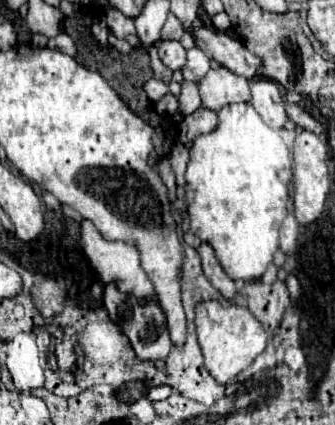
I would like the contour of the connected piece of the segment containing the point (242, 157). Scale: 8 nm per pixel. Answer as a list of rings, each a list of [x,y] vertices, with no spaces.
[[[247,102],[243,104],[229,104],[225,108],[219,110],[219,126],[203,136],[197,136],[197,140],[193,142],[191,148],[191,162],[187,166],[187,210],[189,210],[189,220],[191,220],[191,232],[197,234],[201,240],[209,242],[221,262],[221,266],[225,268],[225,272],[233,278],[233,280],[257,280],[261,278],[261,274],[265,272],[265,268],[273,262],[273,254],[279,248],[279,226],[283,222],[283,218],[287,216],[287,202],[289,202],[289,186],[287,182],[281,180],[281,170],[291,168],[291,150],[285,146],[285,142],[281,140],[279,132],[273,130],[271,126],[267,126],[261,116],[255,112],[255,108]]]

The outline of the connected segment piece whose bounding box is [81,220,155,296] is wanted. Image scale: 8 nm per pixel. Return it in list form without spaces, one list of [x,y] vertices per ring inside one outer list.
[[[83,220],[83,224],[81,224],[81,246],[83,246],[83,252],[87,254],[87,258],[91,260],[91,266],[101,276],[103,284],[109,284],[109,280],[117,280],[117,286],[121,288],[121,292],[133,292],[135,296],[155,296],[153,286],[149,284],[149,278],[145,276],[141,264],[139,264],[137,248],[133,248],[125,242],[105,240],[89,220]]]

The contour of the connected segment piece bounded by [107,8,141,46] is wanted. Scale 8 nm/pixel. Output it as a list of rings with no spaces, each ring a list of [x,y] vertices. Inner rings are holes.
[[[111,8],[107,12],[107,26],[117,38],[127,40],[131,46],[141,46],[141,40],[139,40],[137,32],[135,32],[135,24],[133,24],[133,20],[129,16],[125,16],[125,14],[117,12],[115,8]]]

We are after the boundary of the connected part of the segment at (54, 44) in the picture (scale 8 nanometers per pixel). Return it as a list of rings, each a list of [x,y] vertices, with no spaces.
[[[65,32],[57,34],[55,38],[51,38],[47,46],[53,48],[53,50],[59,50],[59,52],[65,52],[65,54],[69,54],[69,56],[75,56],[75,54],[77,54],[75,40],[73,40],[69,34],[65,34]]]

